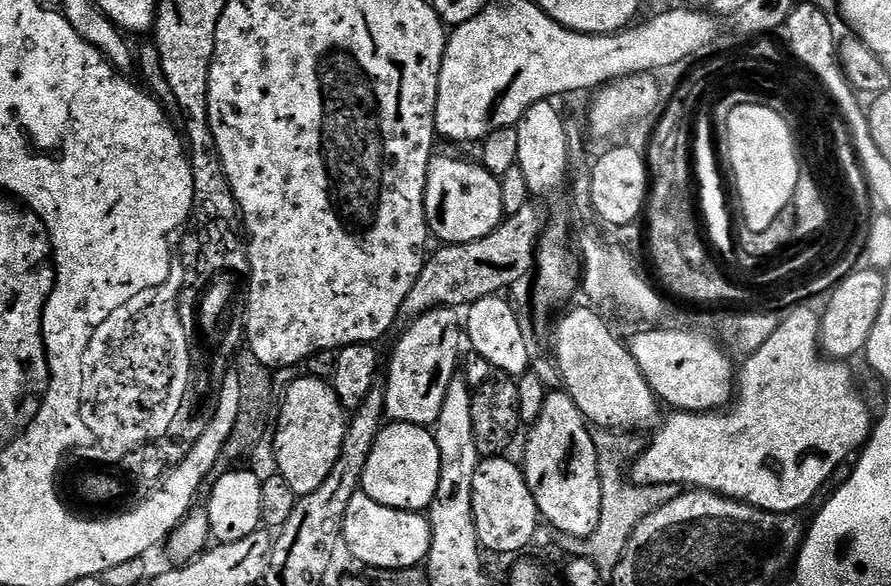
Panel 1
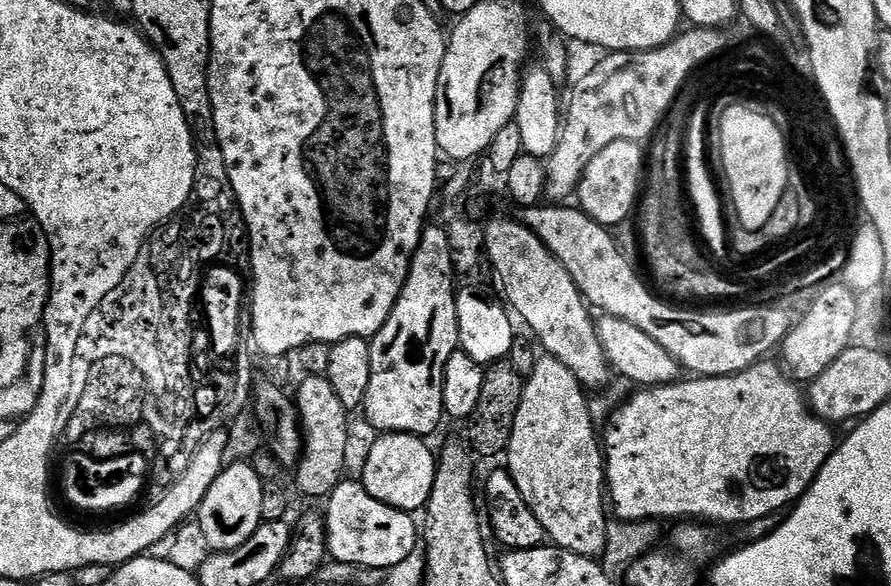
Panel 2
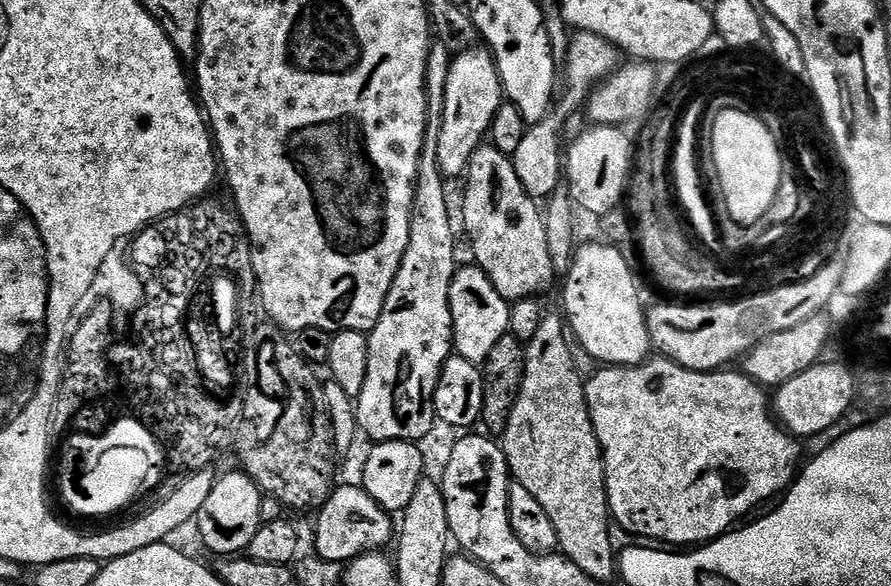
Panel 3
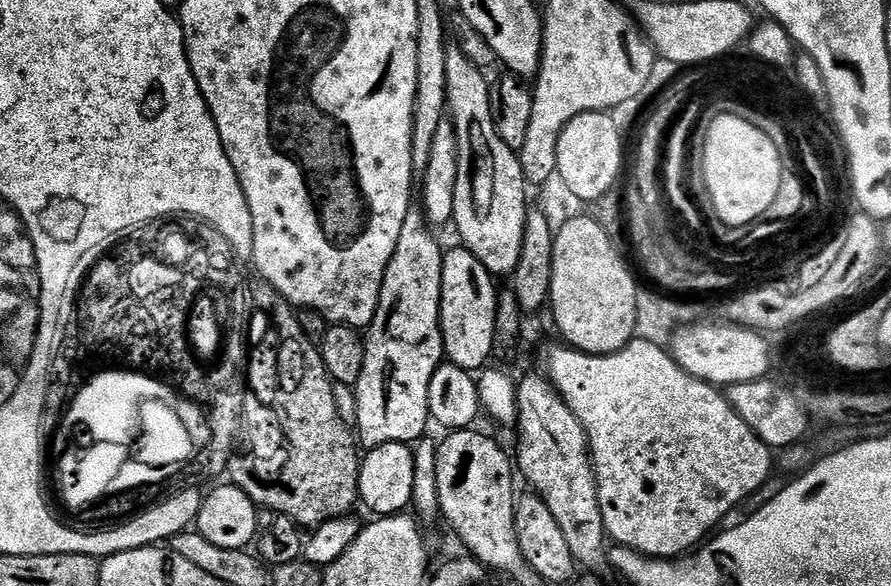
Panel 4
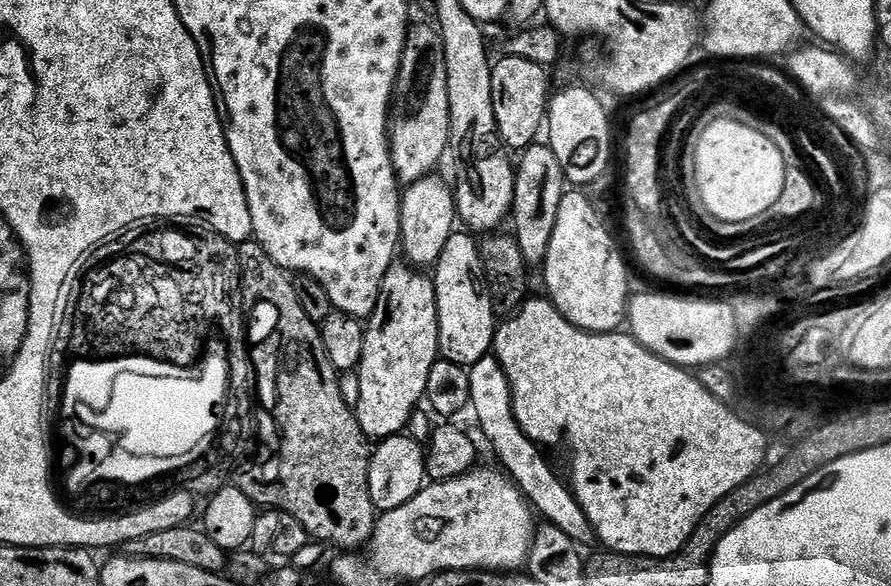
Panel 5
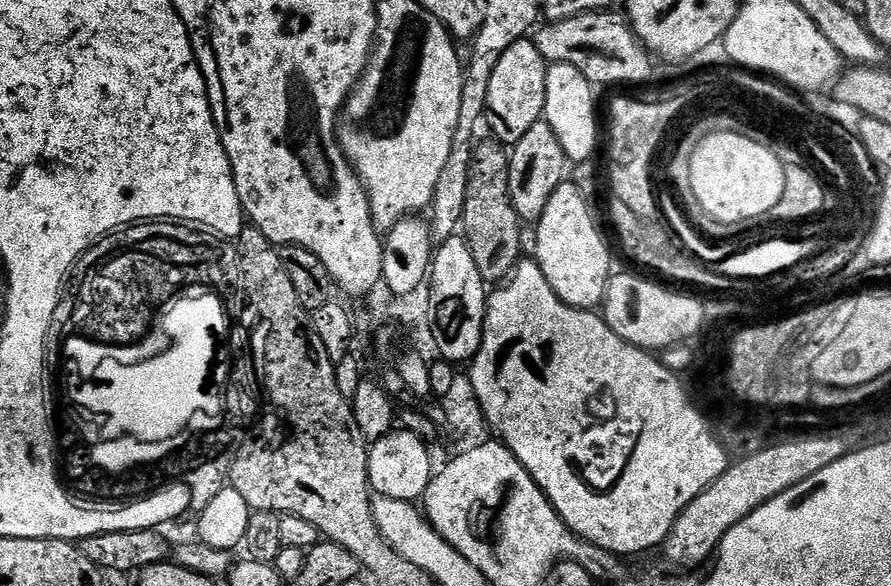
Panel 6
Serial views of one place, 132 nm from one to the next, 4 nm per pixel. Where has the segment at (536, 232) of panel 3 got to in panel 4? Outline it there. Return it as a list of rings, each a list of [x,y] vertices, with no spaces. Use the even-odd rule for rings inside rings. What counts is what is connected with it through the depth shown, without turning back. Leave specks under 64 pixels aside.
[[[449,45],[446,54],[446,84],[447,84],[447,100],[448,100],[448,114],[450,122],[456,131],[456,161],[458,162],[458,181],[455,183],[455,196],[454,196],[454,216],[453,223],[454,229],[460,235],[459,243],[468,251],[474,254],[474,258],[478,258],[478,262],[482,262],[482,266],[486,266],[486,270],[492,273],[493,277],[504,278],[511,277],[518,266],[518,258],[522,258],[522,238],[526,230],[526,218],[530,211],[530,204],[526,196],[528,190],[528,183],[524,176],[524,171],[521,168],[519,155],[510,150],[506,146],[506,142],[498,137],[497,128],[494,126],[492,114],[492,97],[491,97],[491,83],[487,81],[485,71],[481,68],[474,66],[472,62],[464,54],[462,54],[459,45]]]

